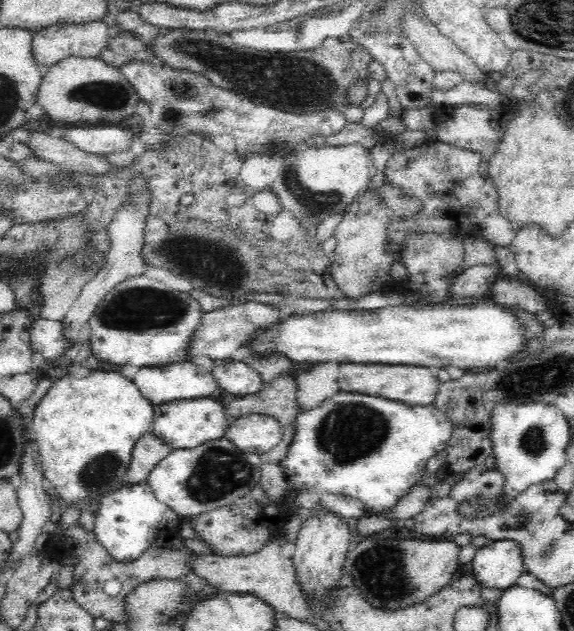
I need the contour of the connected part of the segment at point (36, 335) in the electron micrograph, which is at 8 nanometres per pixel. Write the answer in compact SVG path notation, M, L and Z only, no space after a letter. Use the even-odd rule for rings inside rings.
M34 318L28 337L40 361L53 360L71 350L59 320Z

